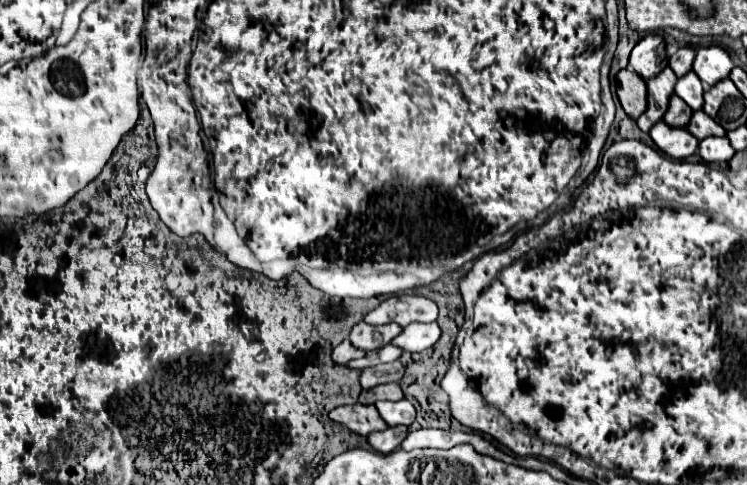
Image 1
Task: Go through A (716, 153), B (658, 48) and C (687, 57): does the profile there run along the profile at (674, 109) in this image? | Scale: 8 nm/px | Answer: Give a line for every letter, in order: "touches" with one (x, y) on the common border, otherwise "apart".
A: apart
B: apart
C: apart

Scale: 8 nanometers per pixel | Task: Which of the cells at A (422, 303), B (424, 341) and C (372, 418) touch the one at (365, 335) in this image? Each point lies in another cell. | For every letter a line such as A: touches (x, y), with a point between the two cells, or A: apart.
A: touches (383, 324)
B: touches (396, 335)
C: apart

